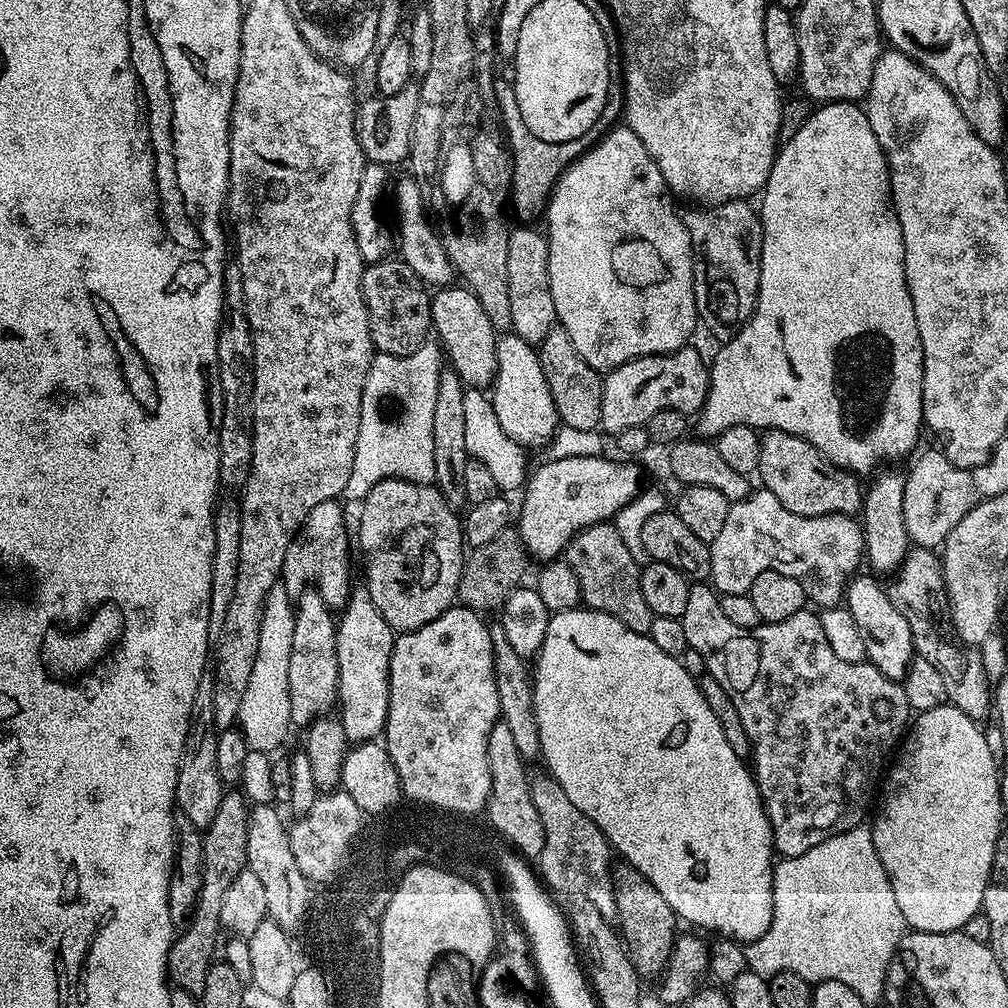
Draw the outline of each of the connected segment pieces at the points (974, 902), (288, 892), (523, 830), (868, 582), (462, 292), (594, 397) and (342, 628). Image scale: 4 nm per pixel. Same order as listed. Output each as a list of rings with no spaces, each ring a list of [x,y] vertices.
[[[947,702],[942,706],[934,706],[934,710],[926,710],[919,713],[911,721],[910,727],[907,729],[898,751],[895,753],[895,756],[897,755],[896,761],[894,761],[894,756],[882,780],[882,791],[878,796],[878,807],[875,809],[875,812],[877,811],[876,821],[871,821],[870,824],[874,850],[890,878],[890,886],[894,890],[894,898],[896,899],[896,910],[902,914],[905,925],[917,932],[961,931],[964,924],[970,922],[970,918],[974,918],[976,912],[981,911],[984,902],[984,891],[990,878],[996,846],[999,844],[1002,835],[1000,819],[1003,818],[1006,808],[1000,802],[1000,778],[1002,772],[1001,769],[996,769],[996,756],[992,753],[992,748],[988,745],[988,740],[984,737],[984,732],[980,728],[983,727],[977,721],[971,720],[969,716],[962,714],[962,710],[958,710]]]
[[[257,804],[248,813],[248,833],[246,834],[247,871],[262,878],[262,887],[266,890],[266,906],[274,923],[285,930],[293,930],[305,923],[308,904],[314,893],[309,877],[299,868],[294,858],[289,825],[284,825],[280,812],[272,804]]]
[[[497,720],[490,730],[490,738],[486,742],[486,758],[490,762],[490,798],[486,809],[486,816],[493,827],[500,832],[501,837],[521,857],[538,858],[542,854],[542,846],[546,842],[546,830],[542,830],[542,818],[538,818],[538,809],[534,807],[534,798],[530,798],[530,772],[527,772],[526,761],[522,754],[518,754],[518,745],[514,743],[514,737],[510,729],[506,727],[504,720]]]
[[[872,574],[868,576],[853,575],[846,589],[846,606],[850,614],[854,614],[854,623],[858,631],[862,633],[862,643],[866,646],[868,655],[867,663],[873,664],[886,678],[897,682],[903,681],[909,666],[914,659],[912,647],[912,635],[910,634],[910,622],[894,610],[894,602],[890,602],[887,591],[876,585],[877,577]]]
[[[467,286],[456,287],[441,288],[432,296],[434,336],[437,336],[435,339],[442,345],[447,363],[456,371],[460,381],[469,389],[484,390],[496,378],[498,334],[494,326],[490,326],[490,318],[486,318],[486,310],[482,310],[482,302],[478,302],[476,295]]]
[[[555,327],[542,338],[538,345],[542,374],[546,374],[546,386],[550,386],[550,398],[554,398],[556,415],[559,423],[565,428],[591,432],[600,428],[602,414],[602,390],[604,382],[601,373],[574,350],[574,342],[570,342],[570,334],[562,327]]]
[[[353,587],[351,596],[344,603],[336,620],[336,649],[338,650],[338,719],[346,730],[350,742],[372,742],[384,731],[390,706],[390,654],[394,633],[391,626],[382,618],[374,598],[370,598],[367,587]]]

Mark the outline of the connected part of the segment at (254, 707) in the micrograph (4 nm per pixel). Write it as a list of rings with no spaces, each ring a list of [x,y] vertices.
[[[283,586],[272,588],[264,603],[258,658],[254,658],[254,671],[250,673],[246,695],[242,697],[238,721],[240,733],[254,752],[275,753],[275,748],[283,746],[288,728],[293,727],[290,714],[290,646],[294,646],[295,621],[293,597]]]

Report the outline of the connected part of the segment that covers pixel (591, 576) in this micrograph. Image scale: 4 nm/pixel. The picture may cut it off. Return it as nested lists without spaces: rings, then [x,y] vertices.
[[[615,523],[595,524],[582,530],[568,543],[562,553],[568,561],[570,570],[574,570],[580,587],[580,599],[593,613],[613,616],[635,632],[647,633],[653,615],[650,606],[646,606],[646,597],[642,595],[640,581],[641,565],[630,555],[626,542],[618,534]]]

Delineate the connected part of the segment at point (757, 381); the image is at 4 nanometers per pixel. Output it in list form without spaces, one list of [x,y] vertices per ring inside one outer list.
[[[845,102],[843,104],[825,103],[813,111],[812,117],[804,123],[802,130],[794,134],[794,138],[783,141],[782,147],[777,151],[776,161],[772,164],[770,178],[764,183],[762,195],[759,197],[758,215],[762,226],[762,258],[760,259],[760,289],[756,299],[756,310],[752,317],[735,332],[730,339],[719,345],[716,357],[710,360],[708,374],[708,396],[704,400],[704,407],[700,409],[698,418],[706,418],[708,422],[714,422],[718,430],[730,430],[730,426],[751,426],[757,430],[777,428],[783,432],[794,434],[798,438],[808,440],[824,457],[838,468],[845,468],[853,474],[877,471],[887,460],[900,460],[920,440],[920,428],[925,427],[924,411],[922,410],[922,370],[924,369],[924,355],[922,354],[922,338],[918,334],[918,322],[914,318],[914,302],[910,298],[910,290],[906,286],[906,274],[904,273],[904,243],[902,242],[902,226],[896,217],[896,210],[892,206],[892,184],[888,181],[888,163],[884,157],[882,146],[878,146],[878,138],[874,138],[874,130],[868,125],[867,111],[859,103]]]

